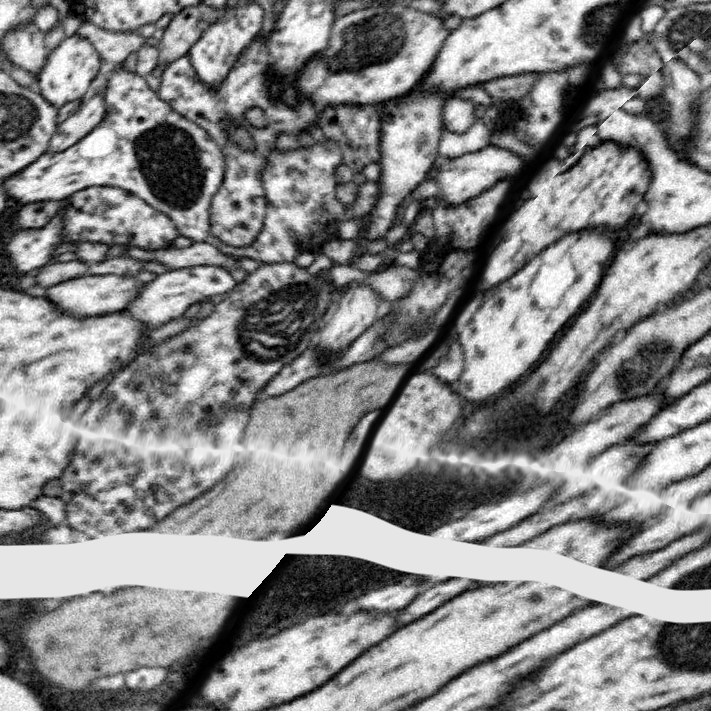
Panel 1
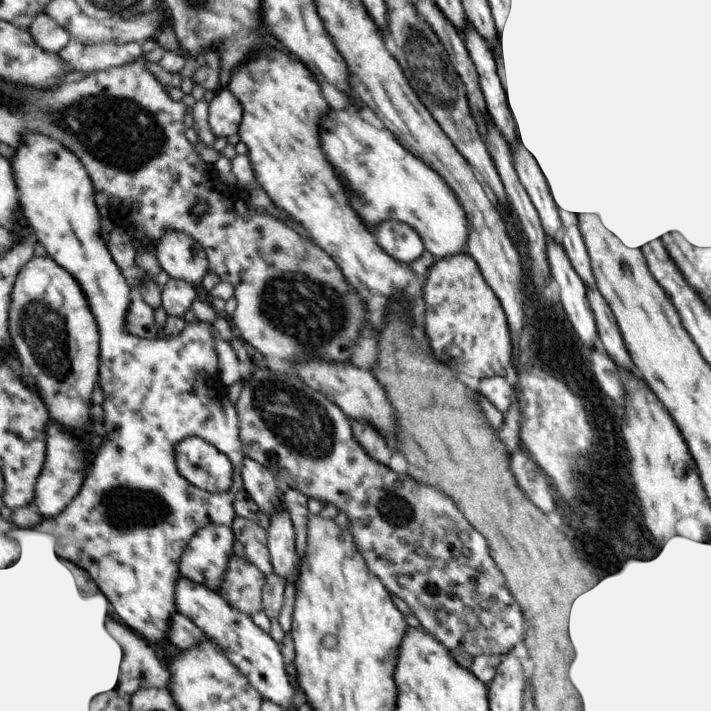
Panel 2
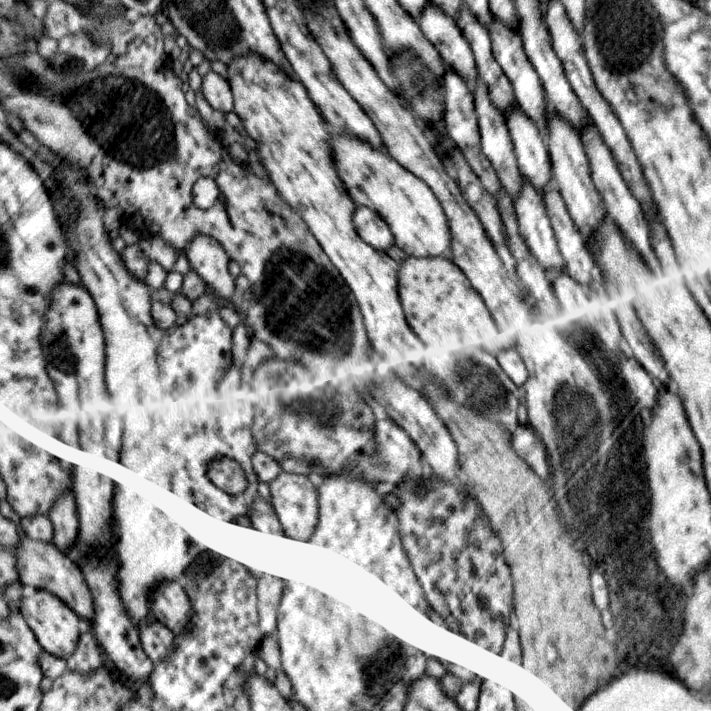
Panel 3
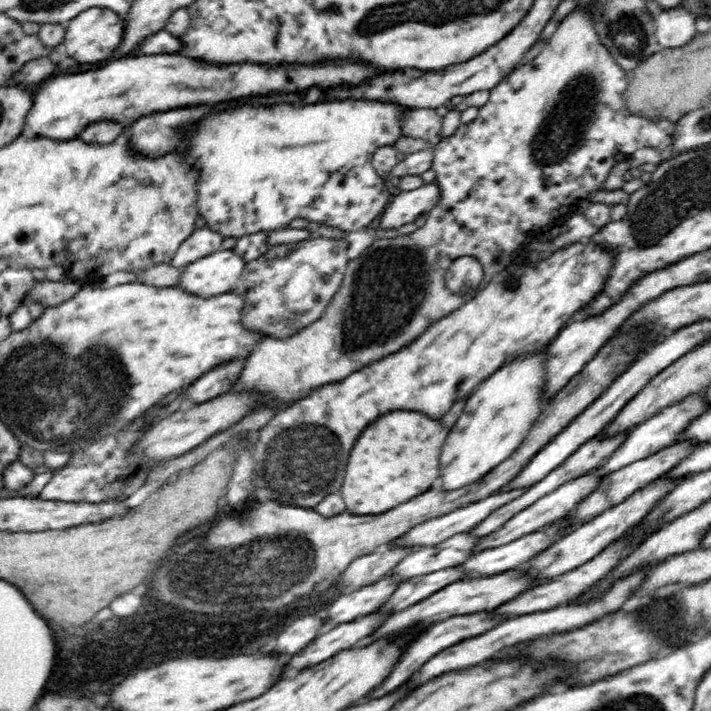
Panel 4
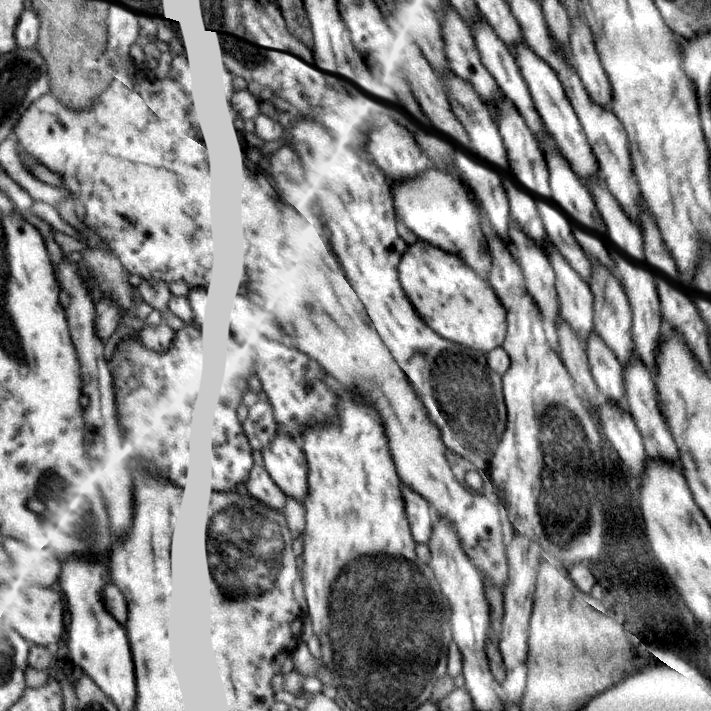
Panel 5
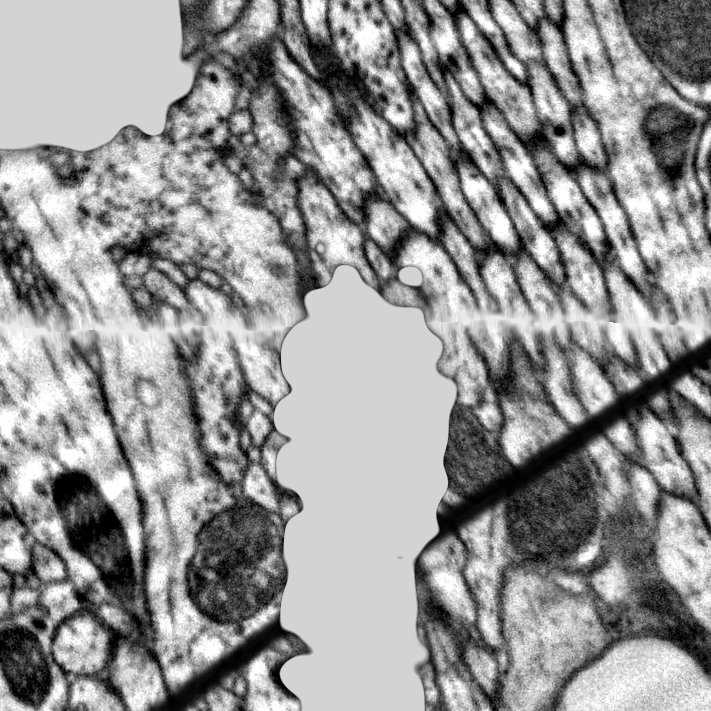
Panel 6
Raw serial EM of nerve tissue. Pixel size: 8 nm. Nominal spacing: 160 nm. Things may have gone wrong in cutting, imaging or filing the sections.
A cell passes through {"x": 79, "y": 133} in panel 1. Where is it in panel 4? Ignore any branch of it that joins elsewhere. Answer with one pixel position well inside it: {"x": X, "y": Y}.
{"x": 147, "y": 15}

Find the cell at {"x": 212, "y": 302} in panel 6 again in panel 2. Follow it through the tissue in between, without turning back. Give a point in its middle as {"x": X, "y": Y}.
{"x": 183, "y": 258}

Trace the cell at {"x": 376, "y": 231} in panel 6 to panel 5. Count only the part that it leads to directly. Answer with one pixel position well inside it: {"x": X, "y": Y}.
{"x": 395, "y": 151}

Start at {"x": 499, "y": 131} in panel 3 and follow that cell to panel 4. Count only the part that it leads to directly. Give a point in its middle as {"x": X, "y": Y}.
{"x": 554, "y": 506}

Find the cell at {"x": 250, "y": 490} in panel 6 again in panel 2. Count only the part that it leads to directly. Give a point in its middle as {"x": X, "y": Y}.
{"x": 254, "y": 537}

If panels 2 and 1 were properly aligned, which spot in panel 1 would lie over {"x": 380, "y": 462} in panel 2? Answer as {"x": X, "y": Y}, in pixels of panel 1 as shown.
{"x": 251, "y": 386}

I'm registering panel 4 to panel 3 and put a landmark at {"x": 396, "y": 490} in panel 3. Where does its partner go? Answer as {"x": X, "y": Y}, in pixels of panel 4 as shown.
{"x": 199, "y": 375}

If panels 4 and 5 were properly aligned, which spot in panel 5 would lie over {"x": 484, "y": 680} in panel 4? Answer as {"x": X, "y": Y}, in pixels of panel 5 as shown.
{"x": 694, "y": 229}

